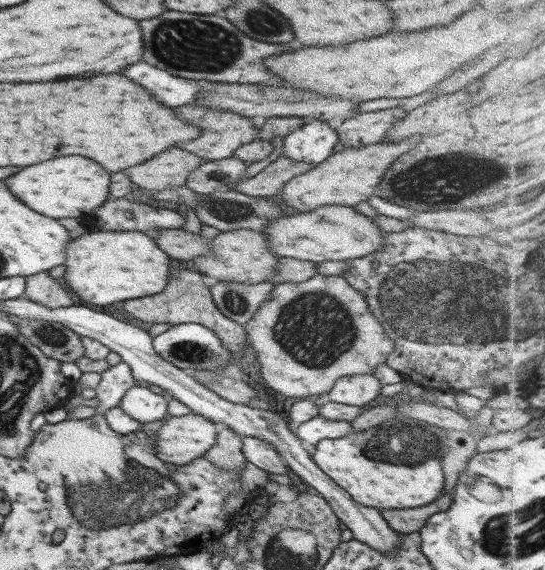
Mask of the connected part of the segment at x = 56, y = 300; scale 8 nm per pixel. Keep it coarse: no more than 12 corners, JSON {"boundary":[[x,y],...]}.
{"boundary":[[47,271],[25,277],[25,298],[46,308],[74,302]]}

